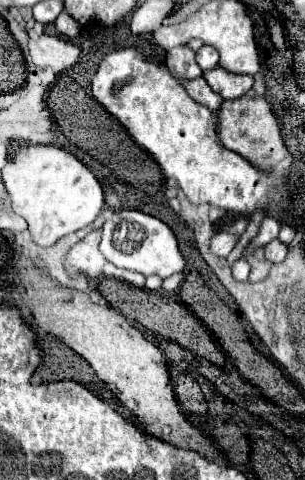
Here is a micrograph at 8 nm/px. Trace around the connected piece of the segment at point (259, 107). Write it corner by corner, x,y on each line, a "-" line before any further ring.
240,97
234,101
224,101
216,115
218,115
218,135
222,145
226,145
230,151
240,153
256,167
274,169
288,155
288,149
280,135
278,121
264,97

